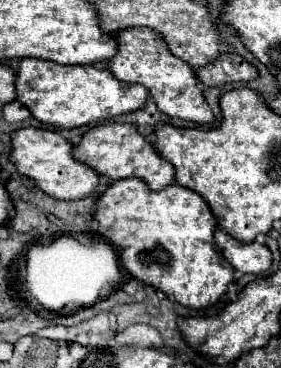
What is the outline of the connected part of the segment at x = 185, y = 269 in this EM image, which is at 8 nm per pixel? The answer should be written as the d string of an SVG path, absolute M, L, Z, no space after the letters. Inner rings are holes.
M142 178L116 180L96 202L94 218L100 222L98 234L120 250L124 268L134 278L162 290L182 306L210 308L234 282L234 266L216 250L214 214L208 202L190 188L172 184L154 192ZM142 252L154 252L154 260L142 262Z

